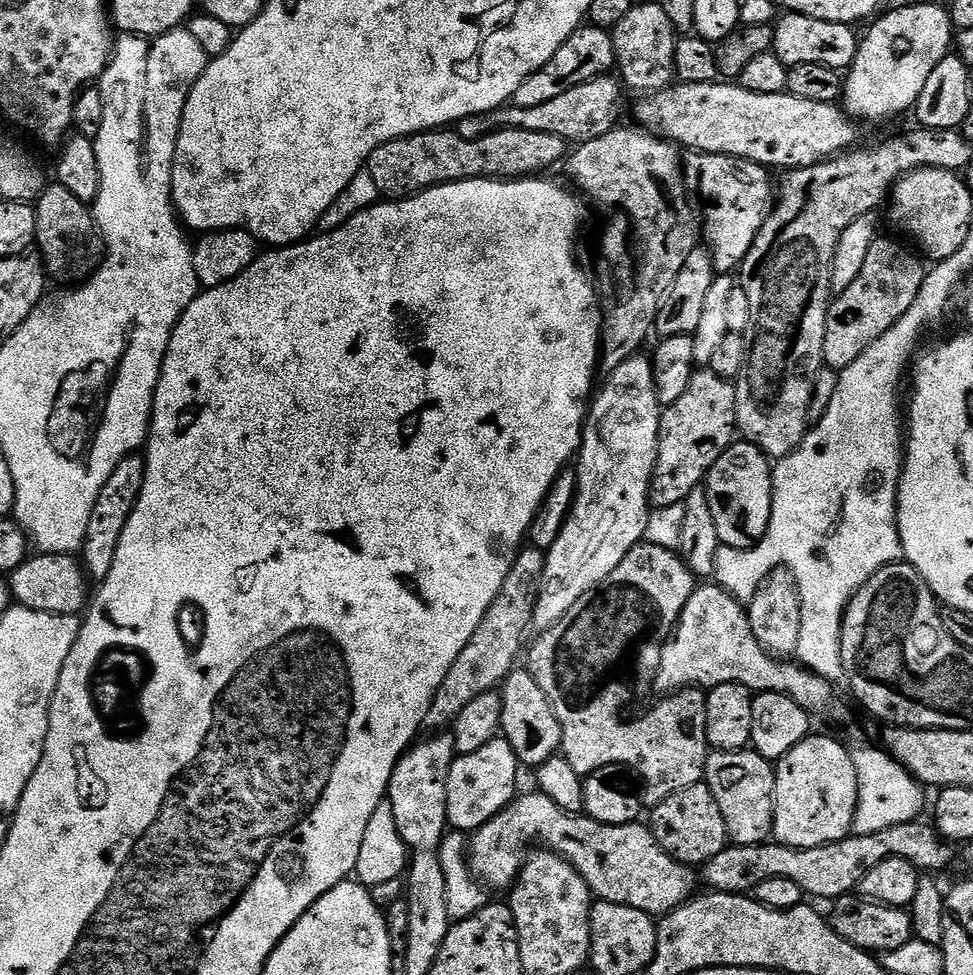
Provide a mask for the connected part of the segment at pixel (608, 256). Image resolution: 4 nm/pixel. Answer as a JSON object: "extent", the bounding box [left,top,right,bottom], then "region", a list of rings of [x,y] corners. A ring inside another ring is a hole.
{"extent":[566,126,702,374],"region":[[[617,126],[594,142],[579,145],[566,160],[575,187],[612,216],[604,228],[600,280],[598,276],[598,296],[606,309],[602,368],[608,374],[637,355],[648,335],[653,335],[665,294],[702,240],[701,217],[696,217],[688,201],[690,189],[684,183],[681,149],[638,126],[631,127]]]}

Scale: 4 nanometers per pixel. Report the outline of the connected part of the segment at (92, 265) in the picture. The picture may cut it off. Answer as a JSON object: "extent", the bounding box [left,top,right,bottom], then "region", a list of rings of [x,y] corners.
{"extent":[34,182,106,286],"region":[[[55,182],[45,187],[34,207],[38,218],[35,247],[45,273],[60,284],[68,284],[64,286],[76,286],[91,280],[106,255],[106,245],[100,227],[96,225],[93,209],[74,198],[66,186]]]}

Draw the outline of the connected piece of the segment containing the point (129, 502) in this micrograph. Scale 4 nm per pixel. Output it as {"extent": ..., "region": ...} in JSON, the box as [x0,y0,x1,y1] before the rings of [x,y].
{"extent":[82,454,146,582],"region":[[[133,454],[127,456],[106,478],[106,486],[98,494],[98,502],[94,502],[94,510],[90,510],[88,537],[84,539],[82,549],[82,567],[93,581],[103,582],[110,574],[110,566],[114,566],[114,554],[118,554],[118,542],[122,530],[126,530],[126,522],[142,494],[142,486],[146,478],[144,456]]]}

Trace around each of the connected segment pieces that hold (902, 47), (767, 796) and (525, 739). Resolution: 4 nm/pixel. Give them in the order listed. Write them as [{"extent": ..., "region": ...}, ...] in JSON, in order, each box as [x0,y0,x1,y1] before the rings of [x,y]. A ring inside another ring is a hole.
[{"extent":[842,3,954,121],"region":[[[943,3],[908,4],[887,12],[871,21],[872,29],[865,36],[863,33],[852,67],[846,72],[842,107],[857,121],[888,120],[903,112],[911,113],[922,86],[926,86],[926,78],[954,44],[952,20]]]},{"extent":[704,750,776,846],"region":[[[754,750],[743,752],[713,751],[704,767],[704,780],[726,818],[726,830],[732,844],[754,846],[765,843],[773,835],[772,823],[776,809],[776,769]]]},{"extent":[502,670,562,766],"region":[[[513,670],[502,685],[504,697],[502,708],[503,739],[510,742],[517,760],[521,765],[539,766],[561,751],[562,730],[558,718],[552,709],[552,703],[542,694],[542,686],[526,670]]]}]

